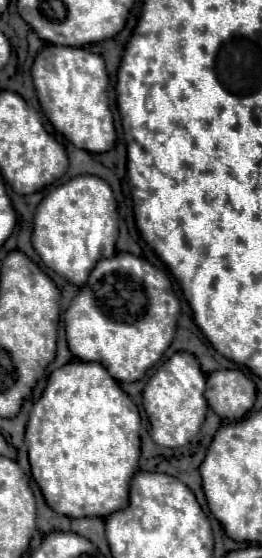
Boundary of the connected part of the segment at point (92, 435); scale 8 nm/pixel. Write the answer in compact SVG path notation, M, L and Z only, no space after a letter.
M72 360L48 376L42 396L34 402L26 424L26 446L32 476L40 486L48 506L58 514L70 518L108 516L122 510L128 500L130 480L138 468L140 458L140 414L132 398L122 390L98 362Z

